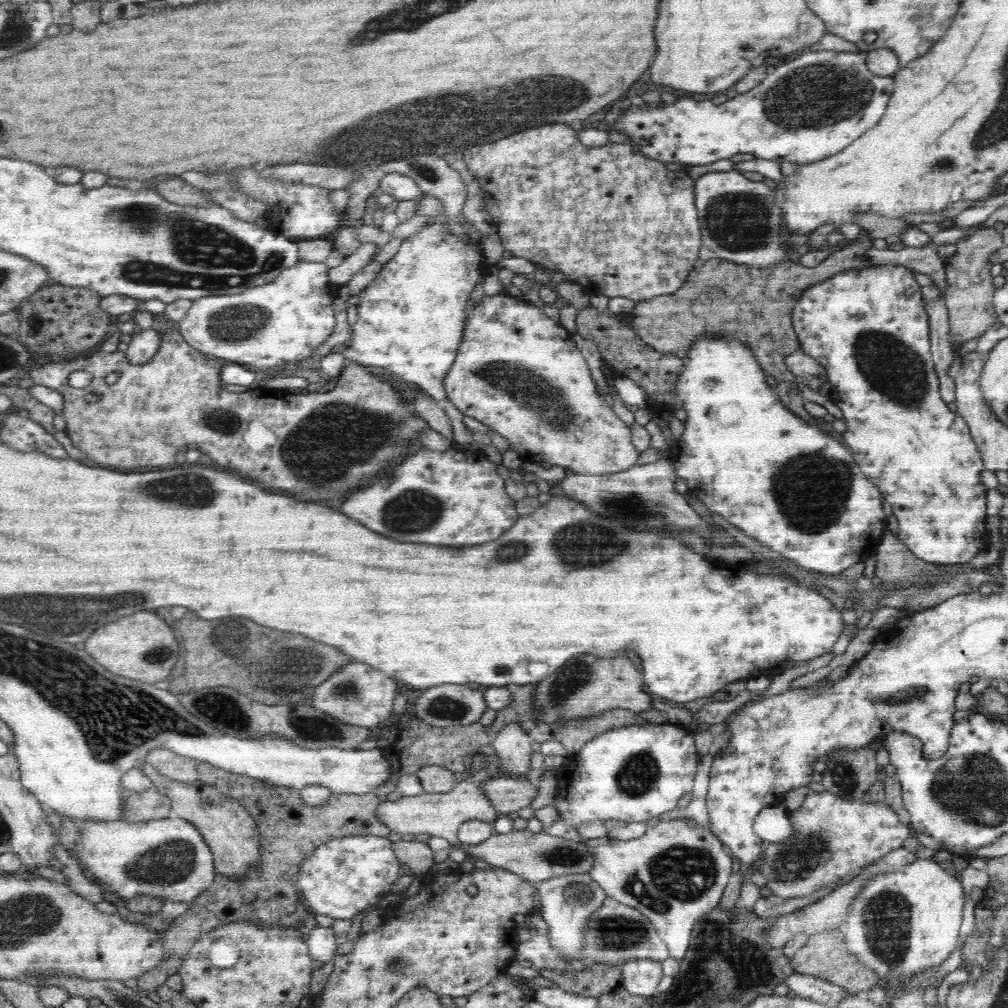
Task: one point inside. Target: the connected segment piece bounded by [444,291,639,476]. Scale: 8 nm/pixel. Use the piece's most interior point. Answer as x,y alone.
519,372

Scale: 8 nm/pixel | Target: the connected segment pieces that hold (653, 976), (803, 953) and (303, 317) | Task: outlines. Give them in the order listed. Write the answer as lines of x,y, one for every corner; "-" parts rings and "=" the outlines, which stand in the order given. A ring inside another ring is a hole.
628,960
622,967
620,986
638,996
652,997
658,994
659,982
663,978
662,963
656,960
=
832,931
810,936
805,945
791,958
791,965
795,972
826,979
828,982
841,986
854,995
862,995
864,992
870,991
874,986
882,984
879,976
873,970
869,970
865,964
859,962
857,956
850,954
845,949
845,944
838,944
834,936
835,933
=
298,262
280,273
271,283
248,288
235,295
221,293
193,301
186,316
175,326
193,349
216,356
222,362
244,364
249,368
286,366
284,362
304,364
313,359
314,350
328,340
336,326
336,314
332,306
340,286
330,281
328,271
329,267
322,262

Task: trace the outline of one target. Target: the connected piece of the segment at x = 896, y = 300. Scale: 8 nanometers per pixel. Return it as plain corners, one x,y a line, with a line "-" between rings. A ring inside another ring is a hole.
894,264
873,265
866,269
842,272
832,279
807,288
798,296
796,304
794,304
791,321
800,341
801,349
826,369
827,380
836,390
837,404
842,409
843,420
847,424
847,430
842,433
842,436
844,436
844,442
852,451
856,464
860,466
860,472
878,490
882,490
884,500
888,504
900,504
900,506
892,506
899,522
899,527
895,533
904,544
908,545
908,549
914,555
928,563
935,565
962,564
968,562
978,552
984,551
990,545
990,538
986,530
986,518
988,517
986,494
988,494
989,489
980,481
980,472
985,469
985,466
982,462
982,455
972,438
969,426
962,417
951,412
946,401
942,400
939,391
939,378
931,355
929,318
924,308
925,304
926,300
922,296
921,286
913,278
913,272
910,269

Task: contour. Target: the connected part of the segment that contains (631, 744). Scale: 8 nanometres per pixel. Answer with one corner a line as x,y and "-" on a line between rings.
668,722
614,728
588,740
582,751
572,754
569,763
559,769
558,788
553,802
559,818
576,828
594,821
602,821
606,825
615,821
641,823
674,810
678,800
691,792
699,760
694,734
687,727

